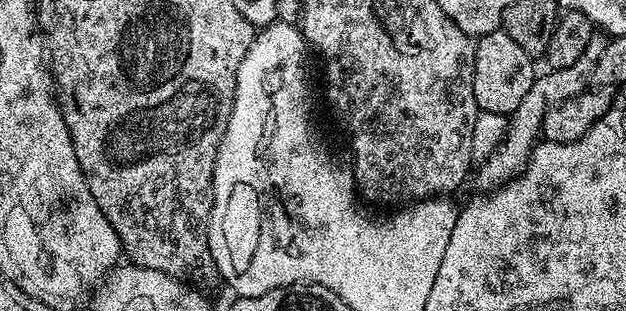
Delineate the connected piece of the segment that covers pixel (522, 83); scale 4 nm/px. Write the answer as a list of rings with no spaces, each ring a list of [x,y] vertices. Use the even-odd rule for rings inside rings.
[[[502,28],[482,35],[475,43],[475,71],[473,72],[473,96],[480,111],[510,116],[521,104],[537,77],[536,59],[521,44],[513,41]]]

